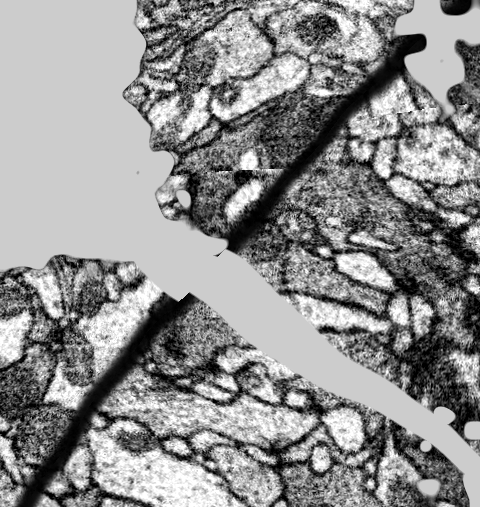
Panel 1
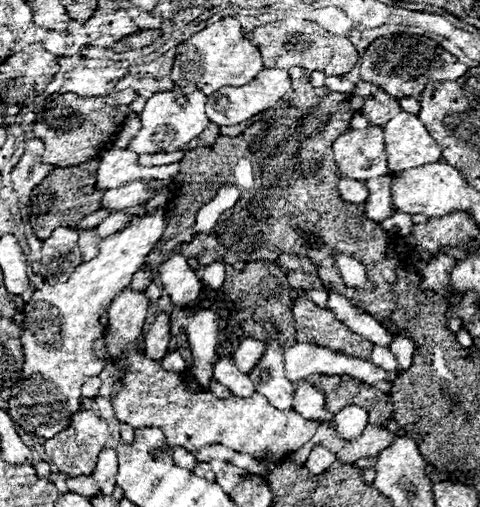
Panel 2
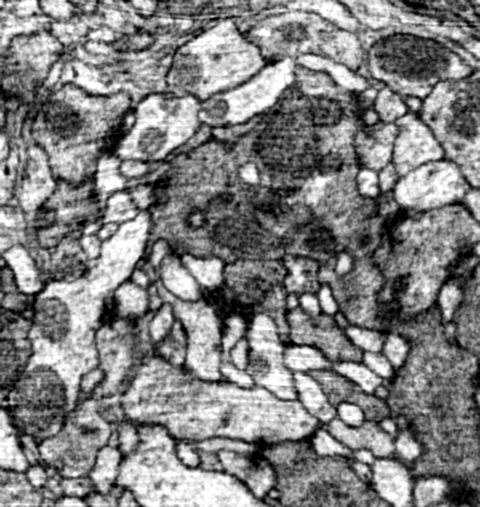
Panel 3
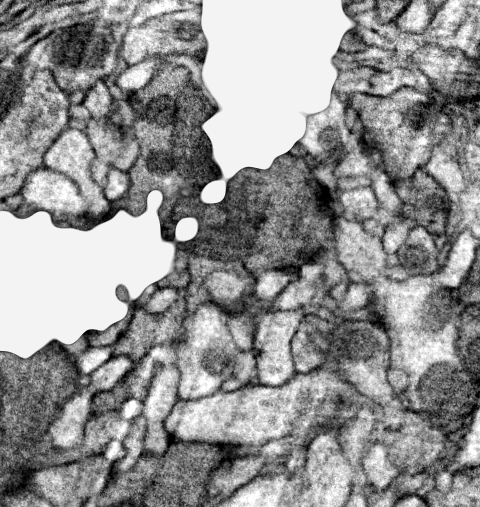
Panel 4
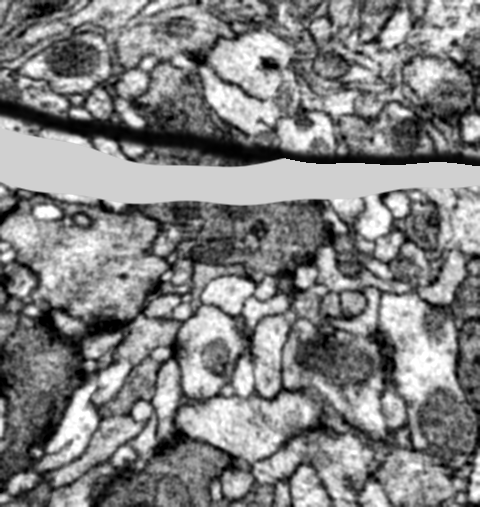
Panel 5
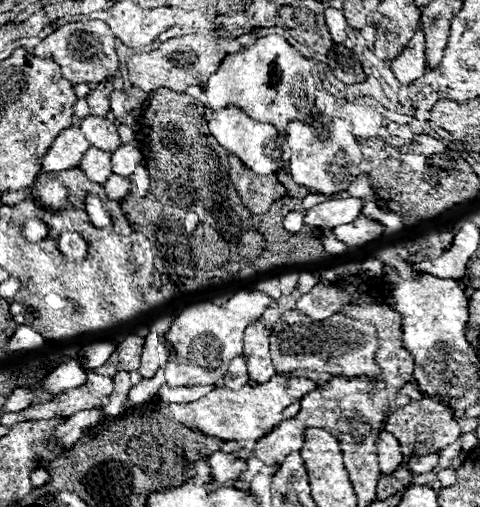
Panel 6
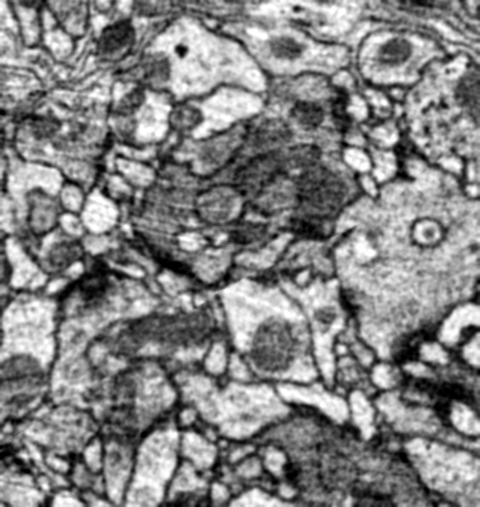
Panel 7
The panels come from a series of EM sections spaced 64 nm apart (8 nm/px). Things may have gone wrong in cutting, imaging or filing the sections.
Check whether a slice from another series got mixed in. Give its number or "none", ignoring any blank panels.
none

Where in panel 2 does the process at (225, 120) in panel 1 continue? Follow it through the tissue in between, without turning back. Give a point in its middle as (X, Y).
(233, 105)

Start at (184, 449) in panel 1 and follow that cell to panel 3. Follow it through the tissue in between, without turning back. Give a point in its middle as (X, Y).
(186, 452)

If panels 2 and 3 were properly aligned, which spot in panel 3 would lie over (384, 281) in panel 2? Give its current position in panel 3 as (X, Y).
(377, 283)

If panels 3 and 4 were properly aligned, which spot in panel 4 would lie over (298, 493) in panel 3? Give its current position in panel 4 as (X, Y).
(184, 496)

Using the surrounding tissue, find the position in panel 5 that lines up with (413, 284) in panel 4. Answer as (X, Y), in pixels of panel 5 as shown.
(406, 298)

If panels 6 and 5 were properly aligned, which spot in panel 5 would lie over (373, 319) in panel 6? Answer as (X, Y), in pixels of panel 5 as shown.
(376, 343)

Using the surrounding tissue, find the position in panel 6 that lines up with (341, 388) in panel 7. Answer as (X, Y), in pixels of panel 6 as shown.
(138, 367)

